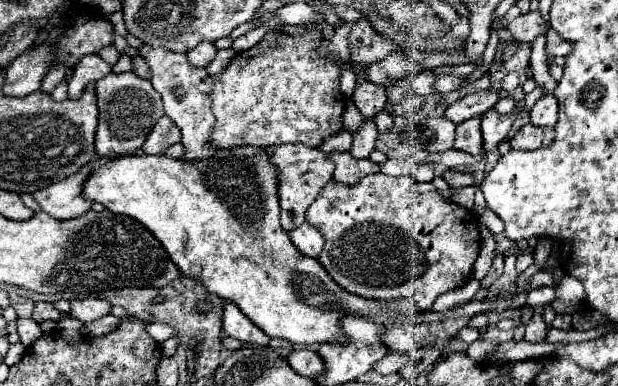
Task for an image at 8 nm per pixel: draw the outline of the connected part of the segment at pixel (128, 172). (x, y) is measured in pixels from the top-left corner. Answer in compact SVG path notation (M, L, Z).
M238 146L234 150L226 150L226 152L218 152L214 158L210 160L204 160L204 162L184 162L184 160L176 160L176 158L168 158L168 156L144 156L144 154L132 154L132 156L120 156L116 160L110 160L108 164L96 168L88 178L88 182L84 182L84 198L86 200L92 200L92 202L100 202L106 210L114 212L114 214L124 214L124 216L130 216L134 218L136 222L140 222L144 228L148 228L158 240L160 244L164 246L164 250L168 252L168 256L172 258L172 262L178 266L178 270L188 276L188 278L194 278L198 282L204 284L204 288L212 294L218 294L220 298L224 300L230 300L234 302L260 330L264 330L270 338L282 338L282 340L288 340L292 344L304 344L304 346L310 346L310 344L322 344L322 342L340 342L344 344L346 342L346 334L342 330L342 320L346 316L364 316L364 318L370 318L372 322L376 324L382 324L384 330L380 332L380 340L384 346L388 346L390 352L396 352L396 354L410 354L412 350L420 350L420 348L446 348L450 344L452 338L456 338L456 332L460 328L464 328L468 324L468 320L476 314L486 314L490 312L490 302L496 300L498 296L510 296L510 292L488 292L482 300L468 300L464 304L460 304L454 312L450 314L436 314L432 310L422 310L414 304L412 298L400 298L400 300L372 300L372 298L362 298L362 296L356 296L356 294L350 294L348 290L340 288L330 276L328 272L320 266L318 260L314 258L308 258L304 254L300 254L294 244L290 242L290 236L284 234L284 230L280 230L280 204L278 204L278 198L276 198L276 174L268 162L268 158L264 158L264 154L260 154L260 148L254 148L254 146Z

